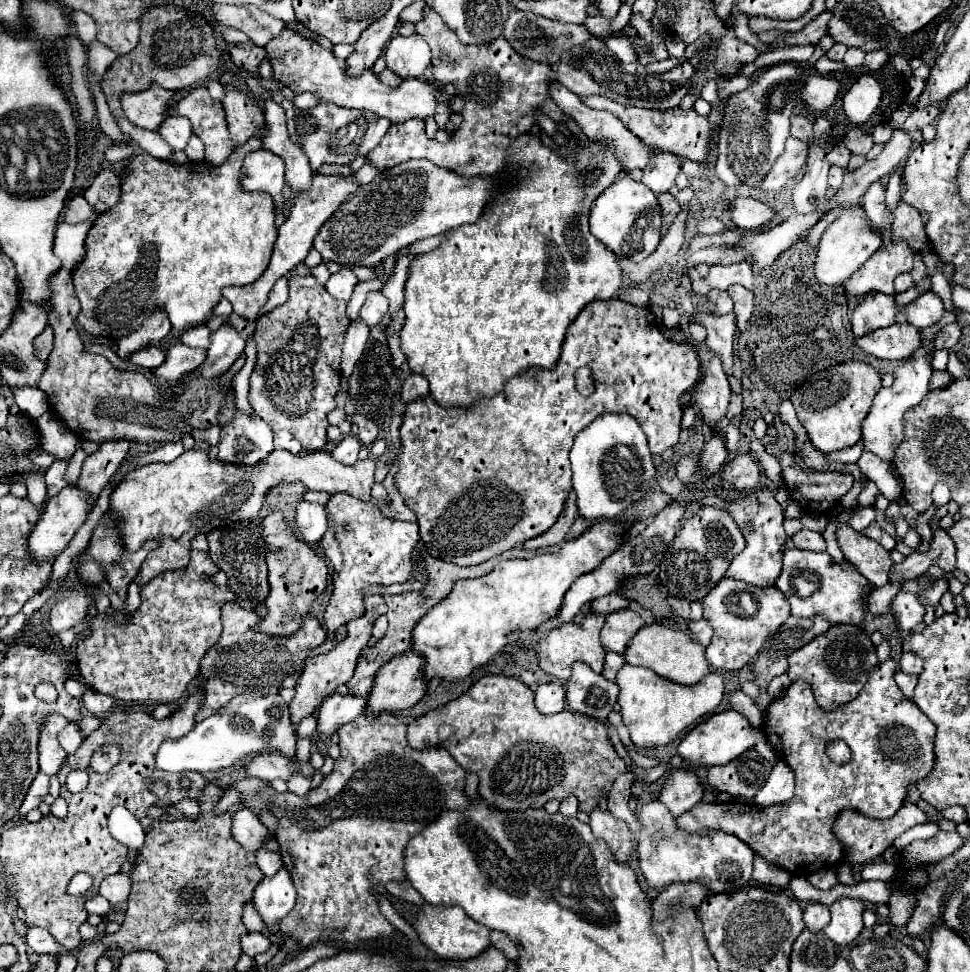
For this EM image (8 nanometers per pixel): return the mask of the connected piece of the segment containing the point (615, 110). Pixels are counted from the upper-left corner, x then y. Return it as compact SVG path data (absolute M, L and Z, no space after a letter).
M590 96L590 98L582 100L582 102L588 104L590 108L612 112L644 144L648 144L648 146L652 146L656 150L664 150L664 152L676 154L680 158L688 158L688 160L698 162L698 164L704 164L708 160L708 156L712 152L712 146L716 144L716 136L718 136L718 132L722 128L724 110L728 106L728 100L720 98L720 102L716 106L712 106L708 116L700 116L692 108L676 106L672 110L646 110L646 108L636 108L636 106L622 106L622 104L616 104L612 100L606 100L602 96Z

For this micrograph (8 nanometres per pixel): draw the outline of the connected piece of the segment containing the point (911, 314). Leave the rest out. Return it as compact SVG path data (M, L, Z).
M924 292L906 306L906 314L908 314L908 322L914 324L916 328L932 326L944 316L944 304L938 294Z

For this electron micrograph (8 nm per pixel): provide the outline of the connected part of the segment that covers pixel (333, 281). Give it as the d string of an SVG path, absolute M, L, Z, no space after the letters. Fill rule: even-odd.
M342 268L340 272L336 272L336 274L330 276L330 280L326 282L326 290L334 298L340 298L340 300L348 302L350 296L352 296L352 292L354 292L354 288L356 288L356 284L358 284L358 278L352 274L352 270Z

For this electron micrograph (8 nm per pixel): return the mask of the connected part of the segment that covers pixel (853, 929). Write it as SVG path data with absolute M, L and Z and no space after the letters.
M840 898L830 906L832 920L824 928L824 934L838 946L848 946L856 940L856 936L862 932L862 912L864 904L862 900L854 898Z

